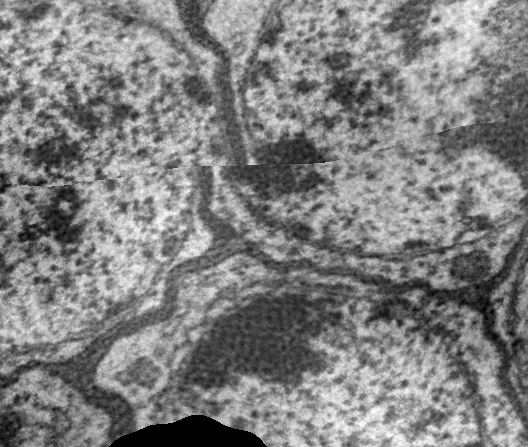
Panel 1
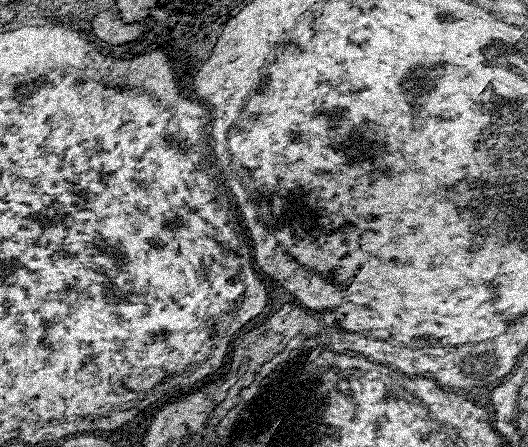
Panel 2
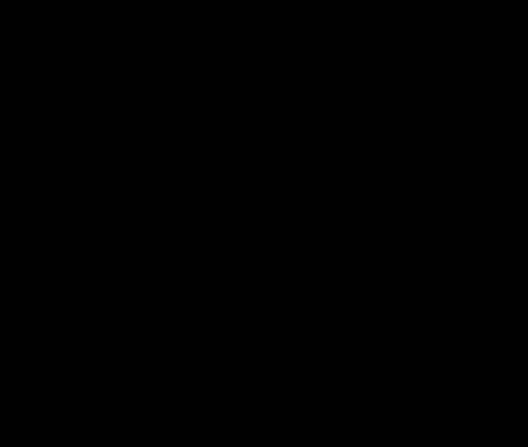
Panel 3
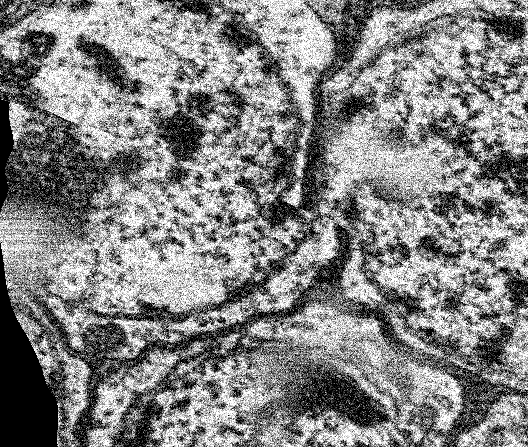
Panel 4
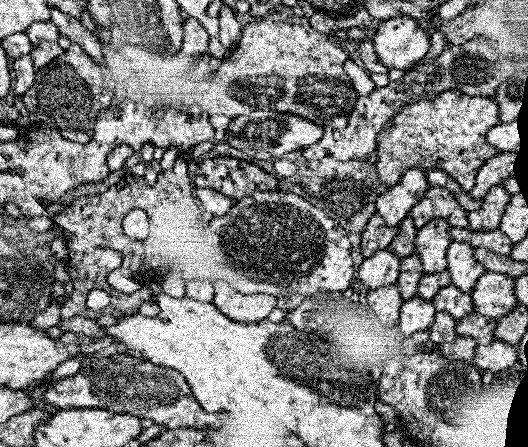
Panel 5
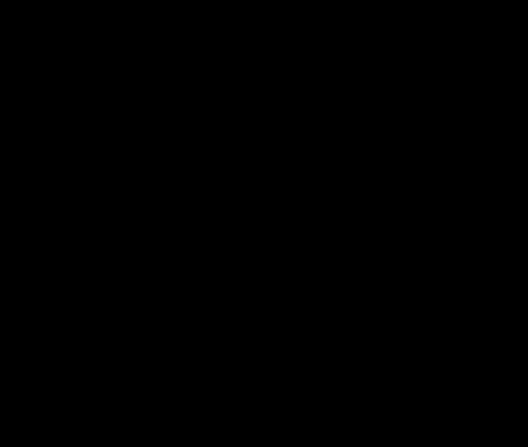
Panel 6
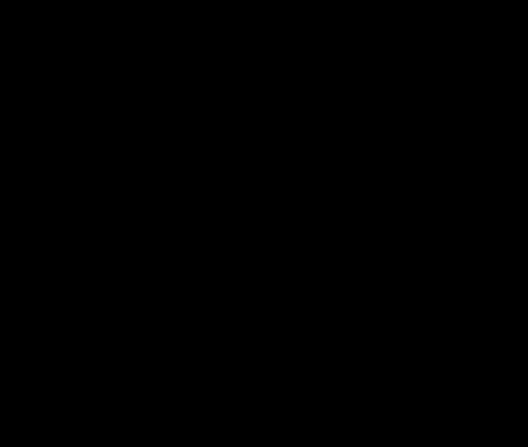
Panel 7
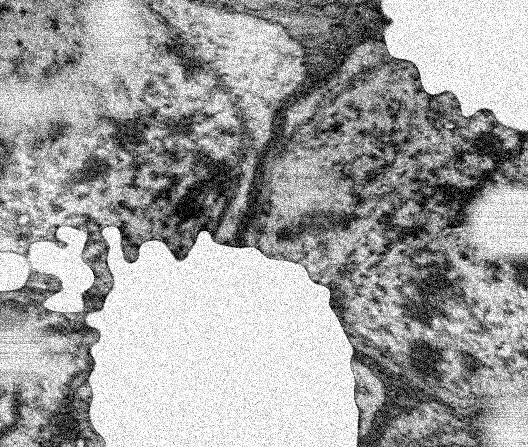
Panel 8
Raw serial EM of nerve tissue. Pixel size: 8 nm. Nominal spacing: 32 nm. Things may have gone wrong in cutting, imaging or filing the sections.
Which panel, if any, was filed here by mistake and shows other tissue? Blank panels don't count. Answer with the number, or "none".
5

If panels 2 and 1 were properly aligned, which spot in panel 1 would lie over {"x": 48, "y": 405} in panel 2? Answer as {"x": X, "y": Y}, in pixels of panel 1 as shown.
{"x": 3, "y": 336}

